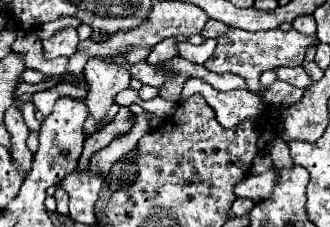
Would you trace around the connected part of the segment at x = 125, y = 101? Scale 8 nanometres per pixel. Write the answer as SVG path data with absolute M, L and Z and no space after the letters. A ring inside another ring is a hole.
M127 88L127 90L119 92L119 94L115 96L115 102L117 102L117 104L121 104L121 106L129 106L129 104L133 104L133 102L139 102L137 90L131 90L131 88Z

